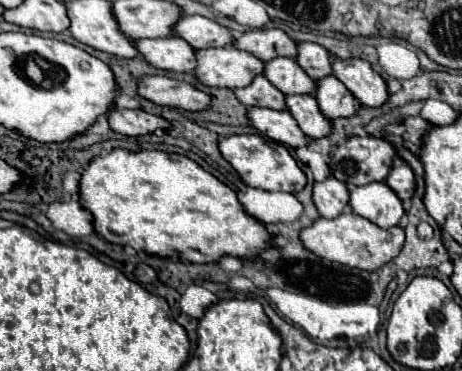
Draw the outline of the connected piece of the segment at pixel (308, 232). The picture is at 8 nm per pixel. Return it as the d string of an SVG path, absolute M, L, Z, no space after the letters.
M344 211L334 219L324 219L324 217L316 219L310 227L300 231L300 241L304 249L312 251L320 259L328 259L356 269L376 271L382 265L386 265L390 259L394 259L398 255L398 249L402 249L404 229L400 227L380 229L374 223L366 221L364 217L358 217L356 213Z

